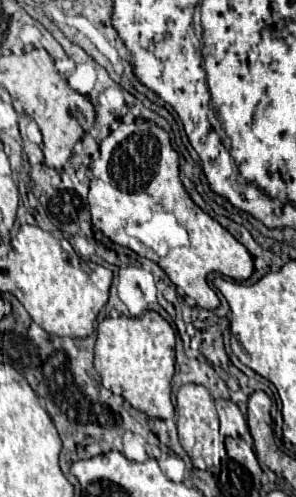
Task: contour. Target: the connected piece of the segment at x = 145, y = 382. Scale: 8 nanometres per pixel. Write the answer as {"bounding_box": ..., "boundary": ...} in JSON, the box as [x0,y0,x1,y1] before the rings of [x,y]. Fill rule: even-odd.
{"bounding_box":[94,311,175,419],"boundary":[[[146,311],[144,317],[118,317],[118,319],[106,317],[98,325],[94,367],[102,377],[102,385],[114,395],[122,395],[134,409],[144,411],[146,415],[156,417],[156,419],[172,419],[175,415],[175,408],[170,399],[172,395],[170,381],[175,371],[175,343],[175,330],[156,311]]]}

